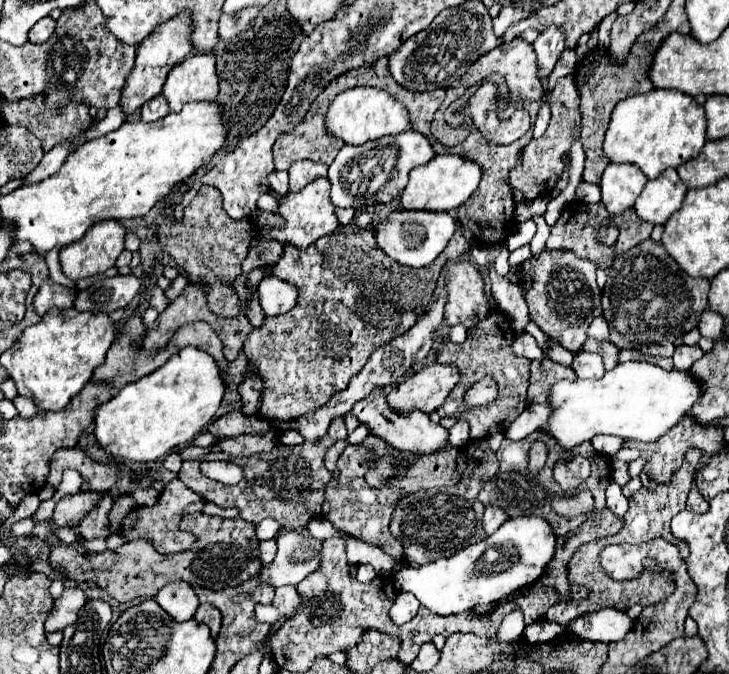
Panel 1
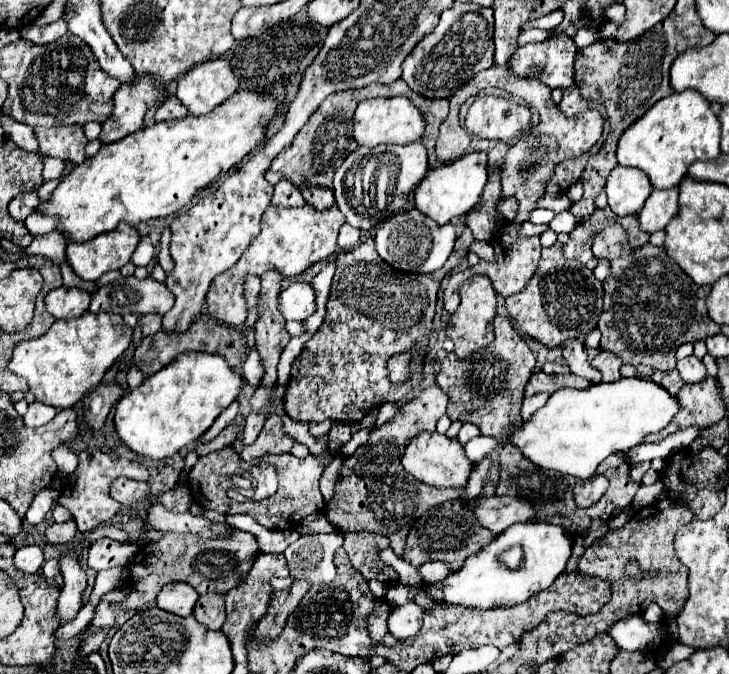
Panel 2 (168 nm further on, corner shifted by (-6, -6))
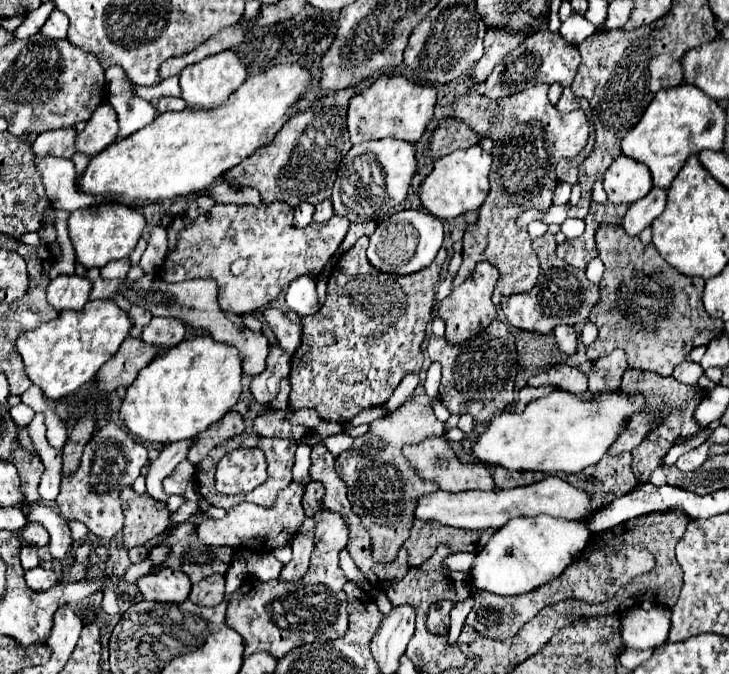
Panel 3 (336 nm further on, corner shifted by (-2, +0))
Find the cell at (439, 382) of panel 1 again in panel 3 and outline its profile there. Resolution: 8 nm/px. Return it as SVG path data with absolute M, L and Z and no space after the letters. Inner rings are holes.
M416 395L388 417L372 421L368 433L354 439L352 447L336 457L336 471L348 487L352 511L362 519L364 529L370 533L374 561L392 563L396 559L398 549L408 539L412 529L412 509L416 507L416 497L438 491L438 485L424 481L400 451L404 443L416 445L434 435L444 435L444 423L434 417L430 397Z

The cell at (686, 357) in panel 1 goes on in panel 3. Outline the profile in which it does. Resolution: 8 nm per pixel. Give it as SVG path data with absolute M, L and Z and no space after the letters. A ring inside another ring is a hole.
M684 361L684 363L680 363L680 365L674 369L672 377L674 377L678 383L696 385L702 373L704 373L704 369L702 369L698 363L692 363L692 361Z

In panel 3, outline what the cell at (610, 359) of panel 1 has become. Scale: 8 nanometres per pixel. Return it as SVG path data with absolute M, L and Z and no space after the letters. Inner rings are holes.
M616 349L608 357L602 357L594 361L594 369L588 373L590 387L588 393L614 393L620 389L620 381L624 371L628 369L626 363L626 353Z

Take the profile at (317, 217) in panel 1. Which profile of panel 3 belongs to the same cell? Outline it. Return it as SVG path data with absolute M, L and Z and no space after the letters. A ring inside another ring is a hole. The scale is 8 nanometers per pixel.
M286 203L272 205L216 205L188 223L178 237L176 249L164 259L158 277L164 281L212 277L218 283L218 303L224 311L246 315L260 311L274 301L296 277L320 277L348 233L350 221L334 215L328 223L310 223L298 229L292 223L292 209ZM236 259L248 259L240 275L230 271Z

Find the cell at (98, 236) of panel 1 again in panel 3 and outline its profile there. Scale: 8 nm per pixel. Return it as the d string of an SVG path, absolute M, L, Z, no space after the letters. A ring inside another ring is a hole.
M104 203L90 209L78 209L76 213L72 213L68 229L80 265L84 269L92 269L92 267L104 267L108 261L114 259L130 257L142 235L144 225L146 219L138 209L132 209L122 203L110 203L110 205Z

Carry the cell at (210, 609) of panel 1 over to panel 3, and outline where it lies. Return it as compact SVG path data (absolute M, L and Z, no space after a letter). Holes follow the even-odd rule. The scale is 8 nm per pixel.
M210 575L192 585L190 601L196 605L218 605L224 599L224 575Z

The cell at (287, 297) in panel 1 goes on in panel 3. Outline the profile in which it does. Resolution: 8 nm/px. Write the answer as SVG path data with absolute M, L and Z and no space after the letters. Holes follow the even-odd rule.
M298 277L286 291L286 305L298 315L314 315L320 305L316 297L316 281L310 277Z

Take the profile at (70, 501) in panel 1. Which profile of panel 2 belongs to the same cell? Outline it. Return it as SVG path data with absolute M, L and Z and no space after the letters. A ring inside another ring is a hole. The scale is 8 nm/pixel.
M68 519L64 523L52 523L44 535L50 543L70 543L76 535L76 521Z

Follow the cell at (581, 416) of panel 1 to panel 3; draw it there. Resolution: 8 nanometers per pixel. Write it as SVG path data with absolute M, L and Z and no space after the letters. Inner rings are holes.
M552 391L546 397L530 401L524 413L506 411L494 417L486 431L472 443L472 455L478 463L510 471L542 471L546 475L578 473L600 461L612 439L624 431L626 419L640 413L642 407L642 397L626 397L620 391L600 393L592 399L568 391Z

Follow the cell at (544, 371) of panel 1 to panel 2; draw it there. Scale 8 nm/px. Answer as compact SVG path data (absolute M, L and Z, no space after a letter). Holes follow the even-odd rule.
M536 371L526 385L526 395L536 395L536 393L552 395L554 391L558 391L562 387L586 389L586 387L590 387L590 383L588 383L588 379L582 379L576 375L546 375L542 371Z

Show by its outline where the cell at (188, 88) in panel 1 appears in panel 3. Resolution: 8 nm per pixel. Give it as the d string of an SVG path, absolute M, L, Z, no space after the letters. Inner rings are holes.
M222 51L218 55L206 57L200 63L184 67L180 73L180 89L182 89L182 99L188 105L198 105L198 107L216 107L224 103L248 77L248 69L238 57L236 51Z

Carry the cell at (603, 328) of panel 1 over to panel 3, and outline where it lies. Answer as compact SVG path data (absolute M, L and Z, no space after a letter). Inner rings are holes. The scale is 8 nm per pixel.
M588 321L588 323L584 325L582 333L580 333L580 341L582 341L582 345L584 345L584 347L592 345L592 343L596 341L596 337L598 337L598 329Z

